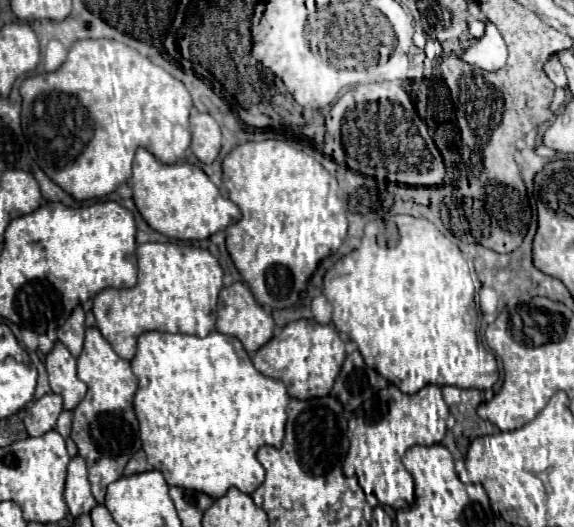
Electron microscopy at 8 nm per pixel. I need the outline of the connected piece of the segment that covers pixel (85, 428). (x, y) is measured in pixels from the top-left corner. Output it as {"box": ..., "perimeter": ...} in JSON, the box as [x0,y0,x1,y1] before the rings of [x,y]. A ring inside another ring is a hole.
{"box":[72,327,140,505],"perimeter":[[[90,327],[86,331],[84,349],[78,357],[78,377],[88,385],[88,393],[82,399],[82,403],[74,409],[72,441],[78,447],[78,455],[88,465],[92,493],[98,505],[104,505],[106,487],[122,479],[126,463],[140,449],[138,419],[132,409],[138,379],[132,373],[130,363],[114,353],[110,343],[102,337],[102,333],[96,327]]]}

